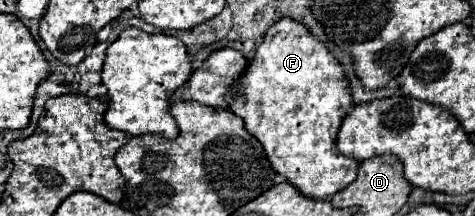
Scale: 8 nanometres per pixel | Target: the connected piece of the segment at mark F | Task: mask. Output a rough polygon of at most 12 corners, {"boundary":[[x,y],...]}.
{"boundary":[[302,23],[266,31],[228,109],[304,197],[358,161],[334,149],[354,107]]}

